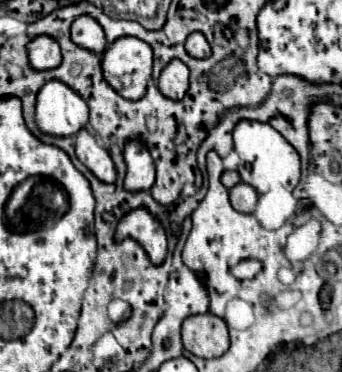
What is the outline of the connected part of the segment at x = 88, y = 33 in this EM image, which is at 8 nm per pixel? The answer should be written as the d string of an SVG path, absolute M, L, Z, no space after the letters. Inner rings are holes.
M80 17L72 23L72 41L86 49L86 51L92 51L94 55L104 55L104 47L108 45L106 43L106 37L104 37L104 31L98 27L96 21L92 21L90 17Z

